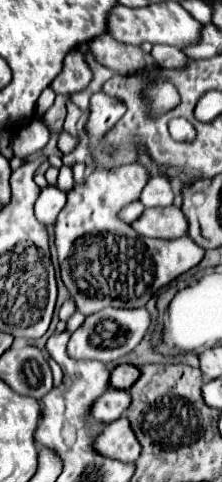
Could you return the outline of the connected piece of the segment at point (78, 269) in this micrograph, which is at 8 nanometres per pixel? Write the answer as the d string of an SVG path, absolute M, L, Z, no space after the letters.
M139 163L113 171L95 169L85 185L75 185L67 193L67 205L55 221L55 247L61 281L85 317L105 307L145 307L161 287L195 267L205 255L205 251L199 245L193 245L193 239L187 235L171 241L135 237L131 225L119 219L119 211L125 205L139 200L149 178L150 173Z

